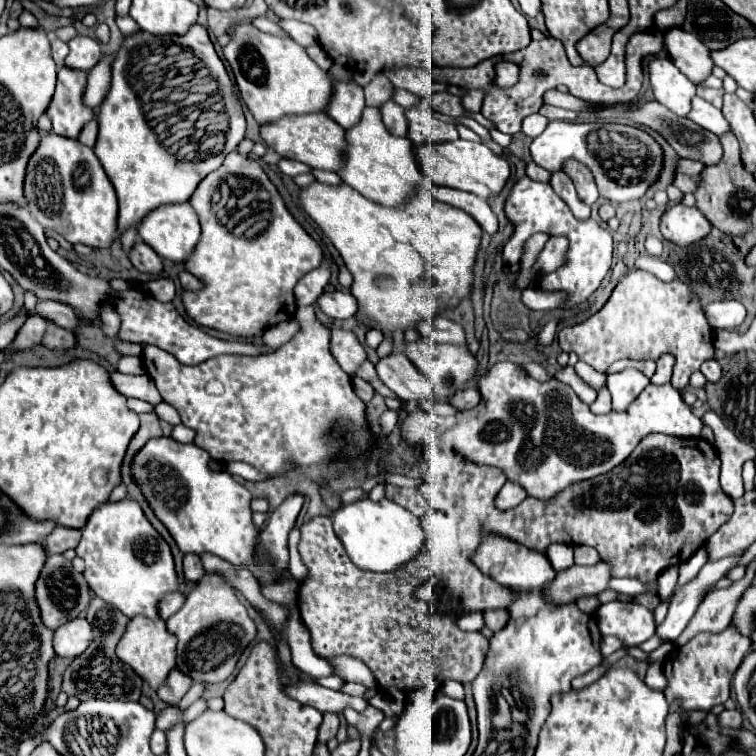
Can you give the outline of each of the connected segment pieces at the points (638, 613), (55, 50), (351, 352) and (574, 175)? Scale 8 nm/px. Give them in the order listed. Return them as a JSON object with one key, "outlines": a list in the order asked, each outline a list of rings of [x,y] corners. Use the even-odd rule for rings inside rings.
{"outlines":[[[[611,601],[597,609],[597,623],[603,635],[613,635],[627,647],[637,647],[655,635],[655,617],[643,605]]],[[[51,37],[51,57],[53,57],[53,61],[57,63],[57,67],[63,65],[67,53],[69,53],[67,43],[63,43],[63,41],[57,39],[57,37]]],[[[331,329],[331,353],[347,375],[353,375],[355,369],[365,361],[363,345],[351,331],[343,329]]],[[[567,159],[563,163],[563,173],[569,175],[569,179],[575,183],[575,189],[577,189],[577,195],[581,201],[585,203],[595,203],[599,193],[597,193],[597,185],[595,185],[595,179],[593,175],[589,173],[587,167],[583,167],[583,163],[575,161],[575,159]]]]}

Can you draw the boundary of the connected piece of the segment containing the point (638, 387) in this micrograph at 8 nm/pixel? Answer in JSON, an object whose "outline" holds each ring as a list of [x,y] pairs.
{"outline":[[[625,369],[621,373],[607,377],[607,387],[613,397],[613,411],[627,411],[629,403],[639,397],[639,393],[649,385],[649,379],[637,369]]]}

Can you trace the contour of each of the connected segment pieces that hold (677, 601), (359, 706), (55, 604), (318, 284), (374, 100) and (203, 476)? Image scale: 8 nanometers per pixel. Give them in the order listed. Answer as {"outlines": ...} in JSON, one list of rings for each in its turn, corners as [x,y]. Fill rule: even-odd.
{"outlines":[[[[741,557],[735,559],[721,559],[715,563],[705,563],[703,569],[699,571],[699,575],[689,581],[683,589],[679,589],[669,605],[669,613],[665,617],[665,621],[657,627],[657,637],[663,643],[675,643],[675,639],[683,633],[683,629],[687,627],[687,623],[691,621],[697,605],[703,601],[703,597],[707,595],[707,591],[711,589],[711,585],[725,577],[725,573],[737,565]]],[[[307,681],[287,685],[285,693],[291,699],[295,699],[295,701],[299,701],[303,705],[315,707],[321,713],[329,713],[329,711],[331,713],[341,713],[343,707],[347,707],[347,705],[361,713],[367,707],[367,701],[363,701],[361,697],[351,697],[351,695],[341,693],[341,691],[333,691],[333,689],[321,687],[317,683],[307,683]]],[[[49,555],[39,573],[39,579],[35,583],[35,599],[37,599],[37,607],[39,607],[43,625],[47,629],[55,631],[63,623],[79,617],[79,613],[89,607],[91,589],[89,589],[85,577],[73,569],[71,561],[67,561],[63,555]]],[[[323,261],[323,267],[317,267],[315,271],[307,273],[297,287],[295,287],[295,299],[297,305],[313,305],[317,301],[317,295],[323,293],[325,285],[329,283],[329,263]]],[[[377,75],[363,89],[365,89],[365,103],[371,107],[381,107],[385,101],[391,99],[391,93],[393,93],[393,85],[385,75]]],[[[159,437],[159,439],[151,439],[135,457],[133,461],[133,477],[137,479],[137,483],[141,485],[141,491],[145,495],[145,499],[149,501],[149,505],[153,507],[155,515],[165,523],[165,527],[169,529],[169,533],[173,535],[173,539],[177,541],[179,549],[183,553],[213,553],[225,561],[229,561],[233,567],[243,567],[249,569],[251,575],[259,581],[259,585],[267,585],[279,579],[279,567],[275,567],[275,563],[271,565],[257,565],[257,541],[259,541],[259,529],[253,525],[251,519],[251,493],[239,485],[229,473],[213,473],[207,467],[209,463],[209,455],[195,447],[193,443],[177,443],[171,437]]]]}

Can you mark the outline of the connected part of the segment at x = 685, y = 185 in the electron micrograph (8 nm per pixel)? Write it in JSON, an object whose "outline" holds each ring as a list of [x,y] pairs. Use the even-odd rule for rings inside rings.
{"outline":[[[679,159],[677,161],[677,169],[675,169],[675,179],[673,185],[677,185],[677,189],[681,193],[693,193],[695,187],[699,185],[699,175],[703,171],[703,163],[693,161],[693,159]]]}

